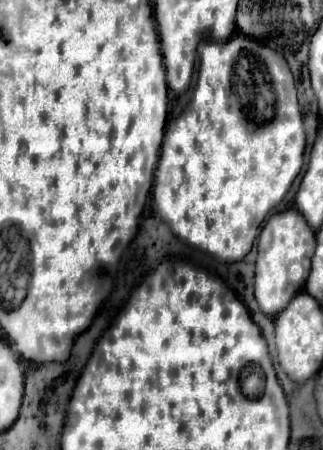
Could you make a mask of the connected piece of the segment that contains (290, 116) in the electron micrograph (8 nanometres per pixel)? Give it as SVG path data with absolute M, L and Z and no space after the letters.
M234 34L228 40L200 40L198 82L186 110L166 128L160 160L154 172L152 198L158 216L184 242L206 250L218 260L242 260L258 236L268 212L282 202L302 170L306 146L294 76L284 56L262 46L252 36Z

